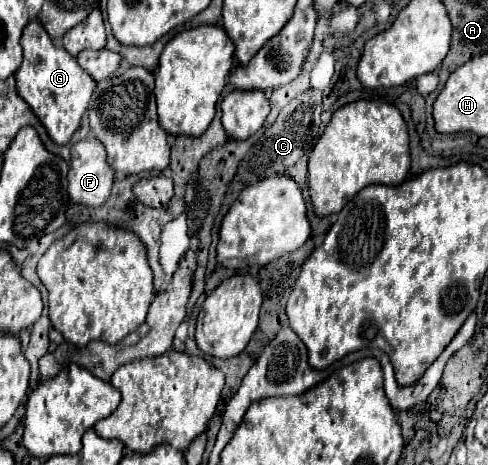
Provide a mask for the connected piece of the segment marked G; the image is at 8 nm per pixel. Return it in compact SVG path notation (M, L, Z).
M30 20L22 34L22 50L24 50L24 62L16 72L16 88L18 96L30 104L32 112L38 116L42 126L46 128L48 136L56 144L68 144L72 134L78 130L80 120L88 108L90 96L94 92L96 82L90 74L86 74L76 58L72 58L64 48L56 48L44 30L42 22Z

